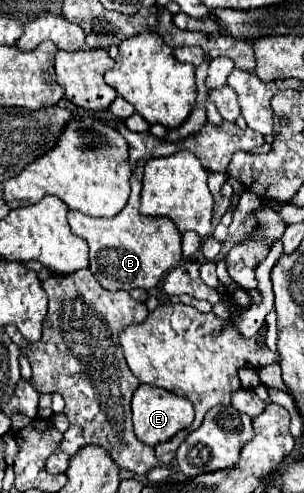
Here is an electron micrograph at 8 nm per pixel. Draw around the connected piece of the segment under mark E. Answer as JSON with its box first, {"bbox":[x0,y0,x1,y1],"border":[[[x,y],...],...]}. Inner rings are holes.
{"bbox":[132,384,194,446],"border":[[[146,384],[138,386],[138,390],[134,392],[134,398],[132,398],[134,432],[148,446],[156,446],[160,442],[170,440],[174,434],[188,428],[192,424],[192,420],[194,420],[194,406],[188,398],[182,398],[182,396],[176,396],[168,390],[164,390],[164,388],[146,386]]]}

